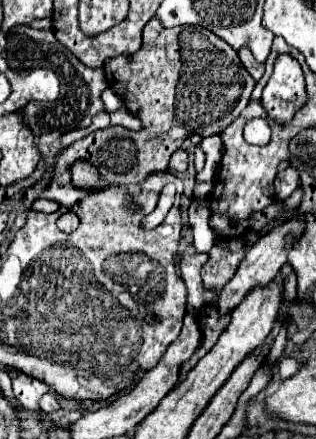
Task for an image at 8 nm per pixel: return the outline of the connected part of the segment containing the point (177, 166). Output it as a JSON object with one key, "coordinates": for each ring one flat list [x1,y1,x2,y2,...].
{"coordinates":[[178,149,169,161,169,169,172,169,174,173,184,173,188,169,188,151,182,151]]}

